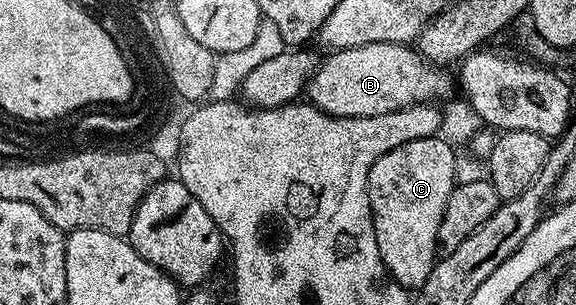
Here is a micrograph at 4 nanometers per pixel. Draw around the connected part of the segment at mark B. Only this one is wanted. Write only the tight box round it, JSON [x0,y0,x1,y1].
[305,43,453,117]

